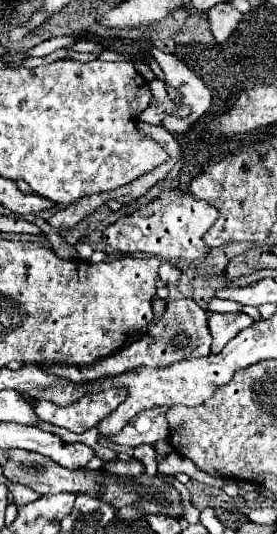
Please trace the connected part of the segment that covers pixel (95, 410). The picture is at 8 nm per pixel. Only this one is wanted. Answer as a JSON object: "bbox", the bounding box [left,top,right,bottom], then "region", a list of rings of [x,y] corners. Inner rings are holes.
{"bbox":[32,387,128,433],"region":[[[110,387],[100,393],[88,393],[68,407],[58,407],[46,399],[36,399],[32,401],[32,405],[40,421],[48,421],[74,433],[84,433],[92,429],[98,421],[102,421],[106,415],[110,415],[126,397],[128,391],[125,389]]]}

